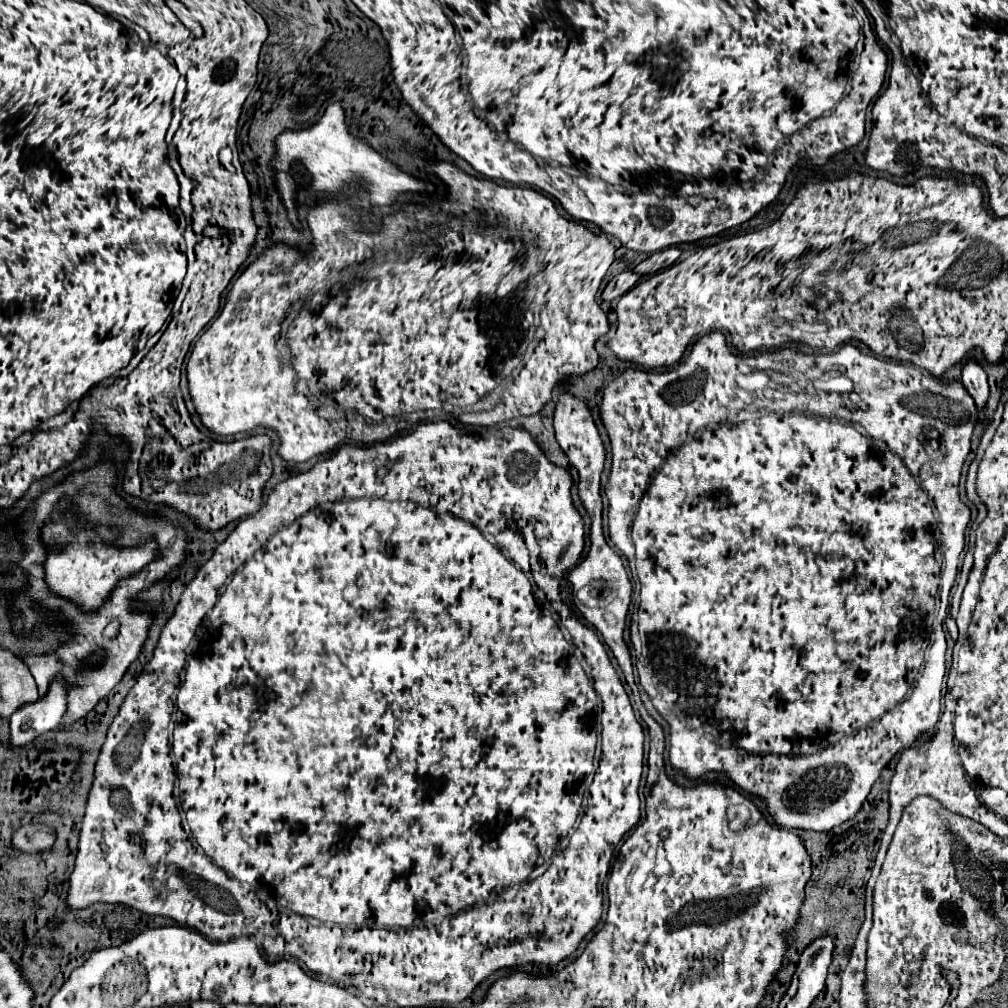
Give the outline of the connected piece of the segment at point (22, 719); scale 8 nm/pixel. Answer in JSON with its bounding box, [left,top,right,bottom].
[10,680,66,748]

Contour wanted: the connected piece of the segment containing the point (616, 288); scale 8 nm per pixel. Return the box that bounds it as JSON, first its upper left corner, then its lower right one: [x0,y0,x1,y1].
[602,270,640,302]

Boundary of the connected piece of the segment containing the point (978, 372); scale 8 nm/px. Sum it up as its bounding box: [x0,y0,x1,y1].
[962,360,988,408]

